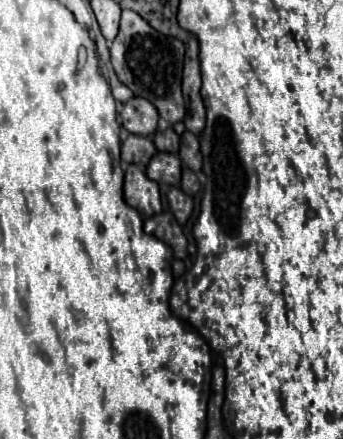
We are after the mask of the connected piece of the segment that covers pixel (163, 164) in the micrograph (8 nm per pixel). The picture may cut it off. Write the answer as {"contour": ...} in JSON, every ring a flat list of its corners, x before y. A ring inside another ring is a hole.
{"contour":[[157,152,151,162,147,164,147,176,159,184,179,186,181,178,181,160,175,154]]}

